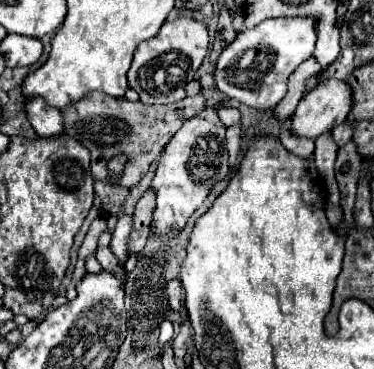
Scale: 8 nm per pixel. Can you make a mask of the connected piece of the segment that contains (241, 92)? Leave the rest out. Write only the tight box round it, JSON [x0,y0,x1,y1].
[215,17,315,109]

